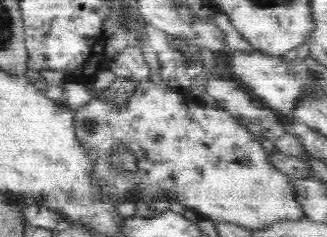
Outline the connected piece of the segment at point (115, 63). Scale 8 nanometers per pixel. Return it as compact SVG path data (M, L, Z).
M132 47L118 53L108 63L108 69L113 71L118 79L129 81L132 85L142 85L146 81L151 81L153 73L150 72L150 67L139 48Z

